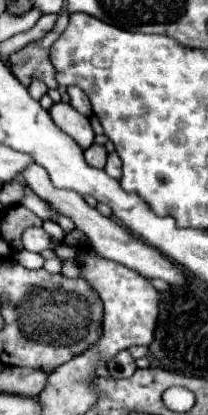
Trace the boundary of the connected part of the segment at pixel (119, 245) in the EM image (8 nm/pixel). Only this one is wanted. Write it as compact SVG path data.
M34 162L28 164L20 174L22 174L26 186L30 186L44 202L48 202L52 208L56 208L56 212L60 212L60 214L64 214L64 216L68 216L68 218L74 220L76 228L82 230L82 232L90 238L92 248L94 248L100 256L104 256L104 258L108 258L108 260L114 260L114 262L120 262L120 264L124 264L126 268L132 268L132 270L136 270L138 274L146 276L146 278L162 278L162 280L166 280L168 284L186 284L186 278L182 276L182 272L180 272L168 258L164 258L160 252L156 252L156 248L144 244L142 240L136 240L136 236L132 236L132 234L130 234L124 226L120 226L116 220L102 216L96 208L90 208L80 194L76 194L76 192L72 192L72 190L54 188L54 184L48 180L48 174L46 174L38 164L34 164Z

